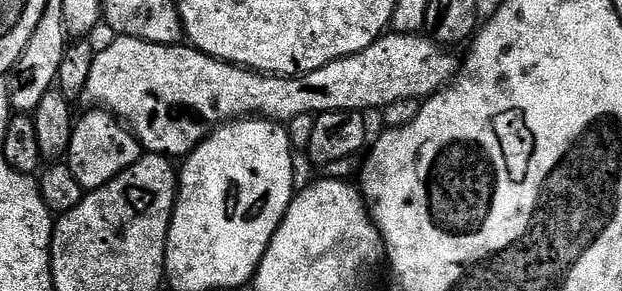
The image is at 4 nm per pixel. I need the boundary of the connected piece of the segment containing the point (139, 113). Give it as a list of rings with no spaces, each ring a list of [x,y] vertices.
[[[387,33],[385,36],[375,40],[371,46],[364,48],[364,52],[353,54],[347,58],[336,60],[332,64],[328,64],[319,70],[313,70],[310,74],[300,74],[297,76],[271,76],[261,72],[248,70],[240,66],[233,65],[228,62],[221,62],[218,58],[210,58],[207,54],[203,54],[201,50],[195,50],[193,45],[179,44],[176,46],[165,46],[164,44],[152,44],[144,40],[136,40],[135,38],[124,38],[121,36],[113,39],[106,47],[99,49],[94,55],[94,63],[92,64],[92,76],[88,76],[88,84],[86,85],[86,94],[94,97],[95,103],[101,104],[111,114],[128,123],[129,129],[135,138],[142,143],[143,147],[152,154],[165,154],[167,156],[185,156],[192,153],[206,137],[210,135],[211,130],[217,130],[219,126],[231,121],[257,116],[267,120],[273,120],[279,124],[288,124],[296,116],[304,116],[305,114],[325,114],[327,110],[361,110],[369,112],[377,106],[390,106],[393,102],[402,102],[405,98],[418,98],[417,100],[425,100],[438,93],[457,75],[460,69],[459,59],[454,59],[449,49],[443,48],[439,43],[431,40],[426,36],[417,34],[396,34]]]

